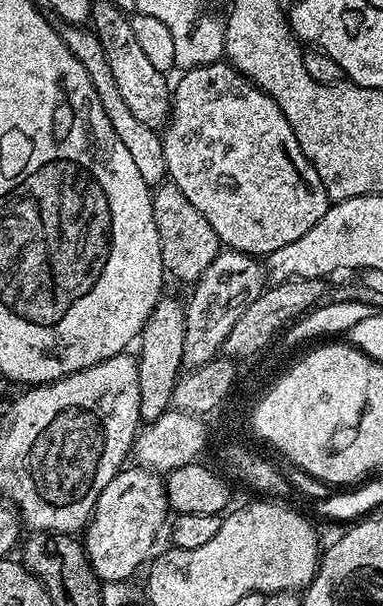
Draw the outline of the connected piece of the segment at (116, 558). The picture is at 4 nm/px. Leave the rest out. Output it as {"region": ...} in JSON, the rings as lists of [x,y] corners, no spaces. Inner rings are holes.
{"region":[[[130,465],[112,477],[112,481],[104,485],[104,493],[100,493],[90,515],[90,522],[84,528],[86,556],[98,578],[103,583],[130,581],[137,573],[138,566],[151,558],[158,530],[162,522],[163,527],[167,522],[166,515],[168,519],[166,485],[161,474],[148,471],[145,467]]]}

